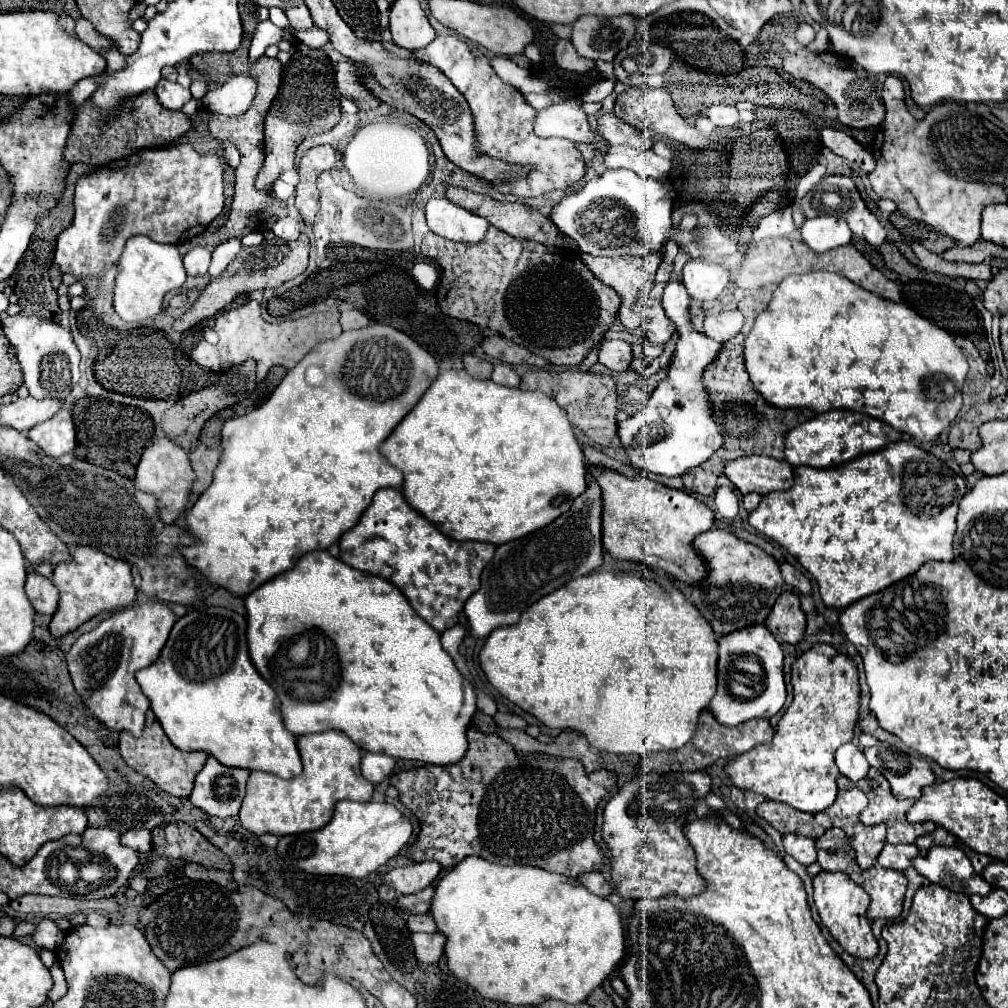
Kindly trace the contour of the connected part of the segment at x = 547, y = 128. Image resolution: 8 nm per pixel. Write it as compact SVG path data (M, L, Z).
M580 99L540 109L534 121L534 133L542 139L564 137L572 143L594 143L594 133L588 127Z

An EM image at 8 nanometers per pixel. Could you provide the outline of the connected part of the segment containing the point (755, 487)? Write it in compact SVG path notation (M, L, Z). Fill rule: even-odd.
M762 455L740 457L726 463L724 475L740 489L742 495L768 495L772 491L786 491L794 481L794 469L790 463Z

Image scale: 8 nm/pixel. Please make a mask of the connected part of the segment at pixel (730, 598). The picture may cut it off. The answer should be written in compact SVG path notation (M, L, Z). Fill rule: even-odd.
M710 529L694 539L694 547L708 563L708 577L694 587L680 585L686 599L706 617L716 633L730 633L740 627L764 623L770 607L782 593L782 575L778 561L760 547L736 537L730 529Z

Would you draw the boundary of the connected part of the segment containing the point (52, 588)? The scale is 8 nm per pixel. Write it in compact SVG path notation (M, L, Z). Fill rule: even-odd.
M30 569L26 579L26 595L30 597L34 609L44 615L54 615L58 607L58 589L56 585Z

